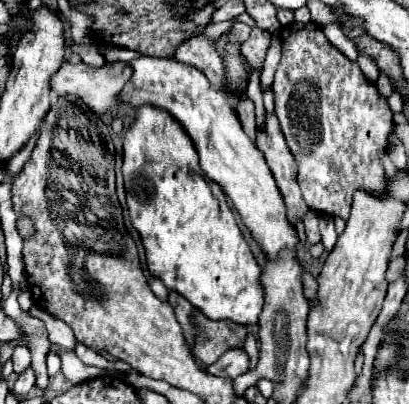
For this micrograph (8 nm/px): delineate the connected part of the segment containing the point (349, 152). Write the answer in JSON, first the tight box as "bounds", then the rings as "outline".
{"bounds":[273,21,393,221],"outline":[[[309,21],[291,23],[283,29],[283,59],[275,73],[273,93],[275,113],[299,167],[297,181],[303,191],[303,199],[311,209],[347,221],[351,199],[357,189],[373,191],[375,195],[385,191],[381,151],[389,145],[389,135],[393,131],[393,111],[387,103],[387,97],[379,95],[377,85],[363,75],[355,61],[347,59],[325,39],[319,25]]]}

